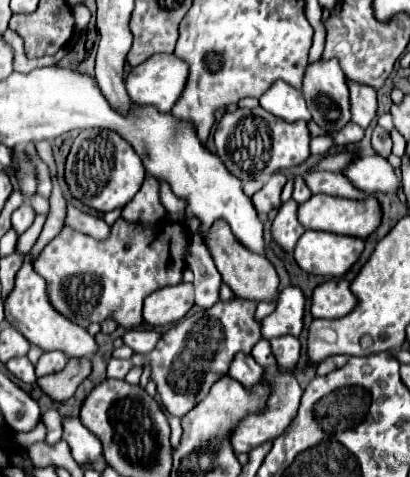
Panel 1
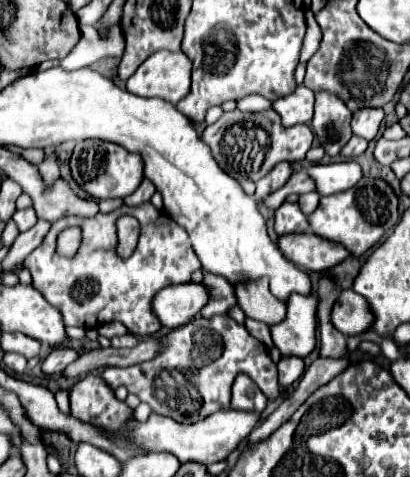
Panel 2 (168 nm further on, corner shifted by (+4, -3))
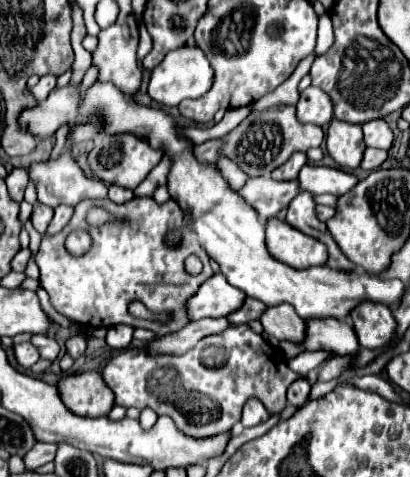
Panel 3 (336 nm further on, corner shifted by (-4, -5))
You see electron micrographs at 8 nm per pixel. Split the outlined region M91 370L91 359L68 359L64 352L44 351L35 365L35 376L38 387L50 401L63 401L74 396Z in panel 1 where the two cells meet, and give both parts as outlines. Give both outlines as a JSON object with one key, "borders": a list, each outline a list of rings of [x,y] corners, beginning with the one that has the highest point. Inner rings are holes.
{"borders":[[[[50,351],[42,354],[35,365],[35,376],[47,376],[66,367],[69,362],[68,356],[64,352]]],[[[72,358],[66,367],[53,374],[37,377],[37,385],[50,401],[69,400],[74,396],[78,385],[83,382],[92,370],[91,359]]]]}

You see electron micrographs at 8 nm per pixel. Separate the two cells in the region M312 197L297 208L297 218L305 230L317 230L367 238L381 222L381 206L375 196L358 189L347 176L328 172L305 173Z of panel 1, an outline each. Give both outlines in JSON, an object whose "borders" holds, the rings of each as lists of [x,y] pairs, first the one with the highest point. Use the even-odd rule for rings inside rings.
{"borders":[[[[328,172],[305,173],[305,183],[313,194],[329,194],[349,200],[365,201],[370,195],[358,189],[347,176]]],[[[313,194],[304,204],[297,208],[297,218],[305,230],[317,230],[367,238],[376,231],[381,222],[381,206],[375,196],[365,201],[349,200],[329,194]]]]}

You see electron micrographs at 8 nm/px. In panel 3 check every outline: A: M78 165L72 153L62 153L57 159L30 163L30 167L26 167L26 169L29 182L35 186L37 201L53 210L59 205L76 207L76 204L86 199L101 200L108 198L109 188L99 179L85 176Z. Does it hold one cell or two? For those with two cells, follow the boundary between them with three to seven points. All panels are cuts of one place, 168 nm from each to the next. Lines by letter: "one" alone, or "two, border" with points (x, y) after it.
A: one

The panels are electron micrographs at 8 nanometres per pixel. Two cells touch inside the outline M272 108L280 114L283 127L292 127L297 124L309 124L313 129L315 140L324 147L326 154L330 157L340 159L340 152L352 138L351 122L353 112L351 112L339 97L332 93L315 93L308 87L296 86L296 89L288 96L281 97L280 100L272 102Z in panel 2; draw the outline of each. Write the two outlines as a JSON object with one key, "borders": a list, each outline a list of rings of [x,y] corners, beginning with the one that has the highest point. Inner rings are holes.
{"borders":[[[[302,85],[288,96],[272,102],[272,108],[280,114],[283,127],[292,127],[297,124],[309,124],[313,119],[315,92]]],[[[315,93],[313,119],[309,127],[313,129],[315,140],[324,147],[330,157],[340,159],[340,152],[352,138],[351,112],[339,97],[332,93]]]]}

